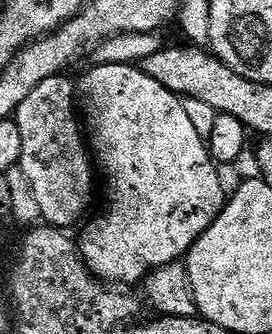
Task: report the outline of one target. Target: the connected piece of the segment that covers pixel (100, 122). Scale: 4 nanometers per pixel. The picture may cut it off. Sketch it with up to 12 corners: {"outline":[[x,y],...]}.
{"outline":[[132,63],[76,84],[105,208],[79,250],[109,285],[184,260],[225,208],[209,138]]}

